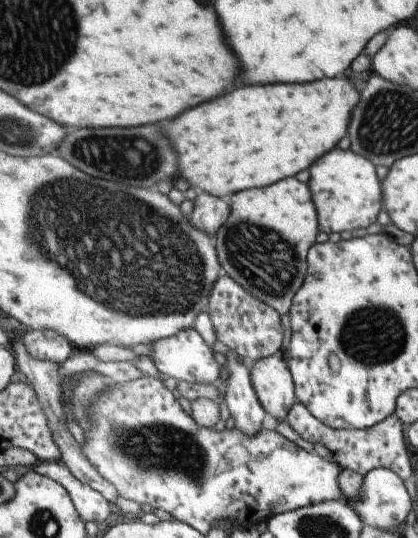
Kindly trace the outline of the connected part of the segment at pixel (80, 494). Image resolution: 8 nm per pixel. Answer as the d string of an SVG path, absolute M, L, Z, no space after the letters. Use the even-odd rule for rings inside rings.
M39 461L33 465L32 471L58 482L67 491L77 514L84 521L103 522L113 509L99 492L79 482L61 462Z

